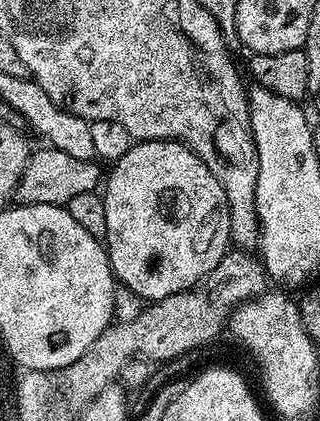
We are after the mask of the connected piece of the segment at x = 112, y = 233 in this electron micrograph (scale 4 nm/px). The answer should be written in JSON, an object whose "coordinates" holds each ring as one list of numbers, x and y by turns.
{"coordinates":[[179,140,133,143,132,148,115,160,111,168,112,173,109,176,107,173,102,195,106,206,104,240,113,276,144,302,170,298,170,294,197,287,229,251,232,238,228,199,218,178,214,178,212,171,193,154,191,148]]}

